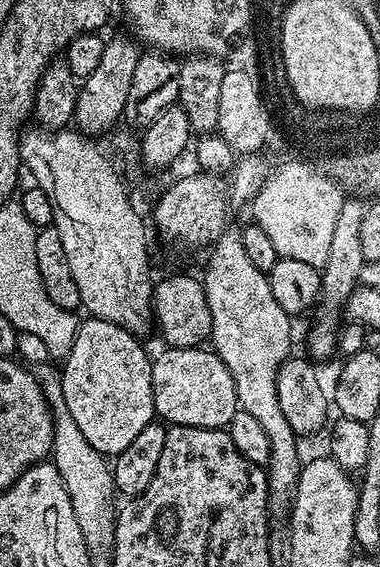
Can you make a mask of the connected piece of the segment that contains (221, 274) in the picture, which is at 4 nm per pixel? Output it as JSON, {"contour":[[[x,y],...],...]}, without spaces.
{"contour":[[[227,228],[225,233],[220,234],[209,253],[210,262],[206,265],[204,284],[208,311],[212,311],[212,349],[232,375],[240,408],[248,411],[248,415],[253,415],[268,434],[270,515],[274,519],[285,518],[294,503],[298,477],[302,474],[304,464],[303,458],[298,458],[299,442],[292,427],[288,425],[283,408],[280,407],[280,395],[276,395],[278,372],[292,353],[292,319],[284,311],[284,307],[276,303],[269,276],[260,272],[248,259],[244,252],[242,234],[237,228]]]}

